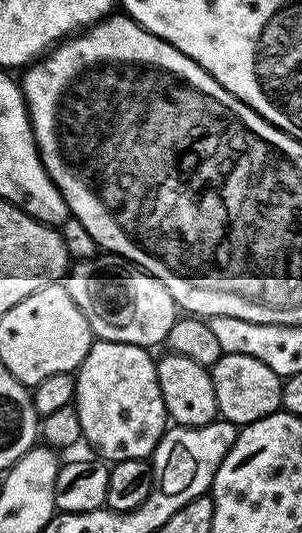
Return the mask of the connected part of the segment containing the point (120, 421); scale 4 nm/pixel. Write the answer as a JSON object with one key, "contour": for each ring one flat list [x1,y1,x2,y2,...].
{"contour":[[102,339,94,342,81,366,77,368,77,398,79,425,84,442,94,447,102,460,118,463,128,459,149,459,167,430,163,393,157,380,157,365,146,348]]}

